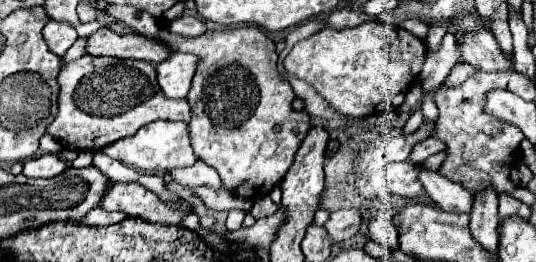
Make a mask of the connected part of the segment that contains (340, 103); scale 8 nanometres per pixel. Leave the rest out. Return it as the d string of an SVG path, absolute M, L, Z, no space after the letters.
M372 20L366 24L354 26L354 28L342 28L342 30L324 28L324 30L320 30L318 34L298 42L290 50L290 54L284 60L284 68L288 70L290 76L302 78L310 86L314 86L314 90L326 102L330 102L330 106L334 106L340 114L354 116L354 118L366 118L368 114L396 110L404 102L404 96L406 96L412 80L422 70L424 56L426 56L426 46L420 38L412 36L404 28L392 28L384 22Z

